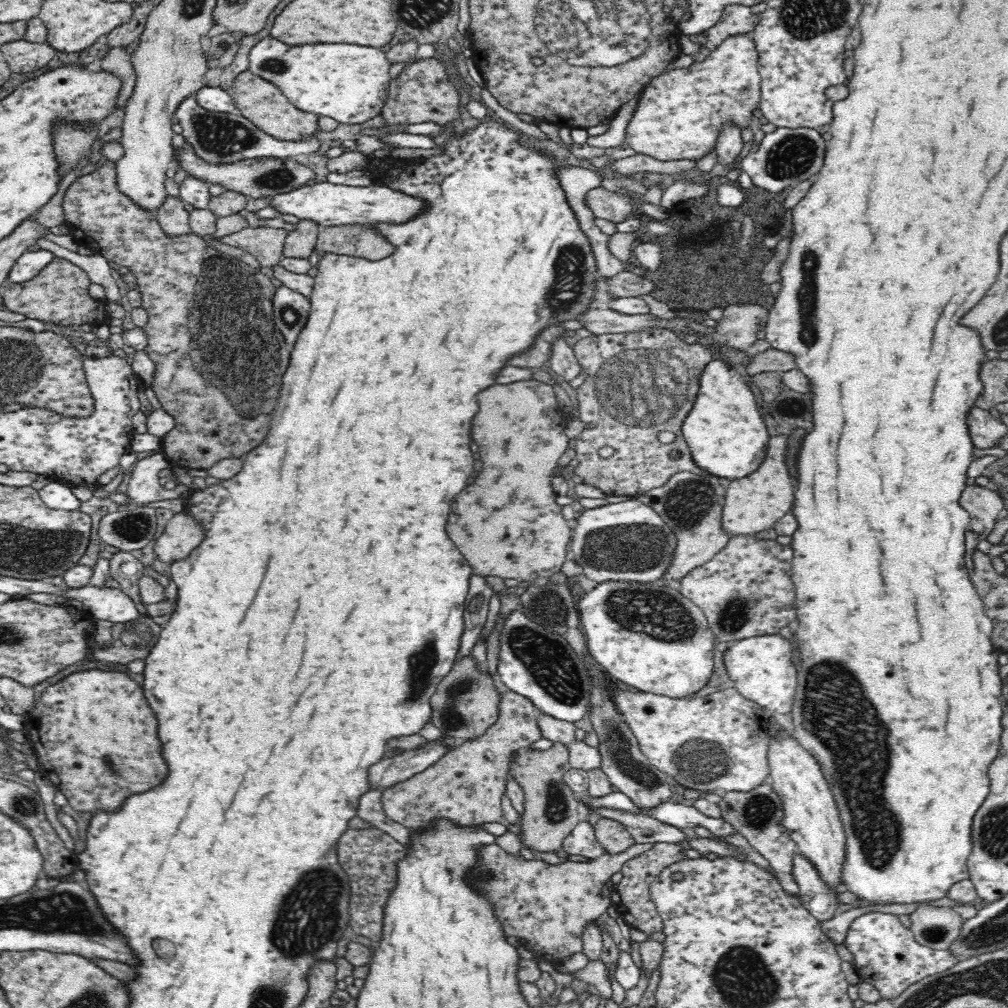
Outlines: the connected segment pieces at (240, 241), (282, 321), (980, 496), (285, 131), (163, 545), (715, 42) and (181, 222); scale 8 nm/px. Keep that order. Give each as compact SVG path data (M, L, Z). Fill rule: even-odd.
M247 226L236 233L218 239L253 254L259 262L259 267L272 268L281 261L286 236L288 231L285 229Z
M284 285L275 290L272 297L273 321L286 338L287 344L296 344L298 334L308 320L311 302L306 295Z
M968 485L959 498L962 508L969 513L970 524L966 530L965 548L968 568L974 564L973 554L980 540L986 537L996 524L998 512L1005 508L1003 498L991 486Z
M248 70L242 72L234 80L231 98L242 116L252 121L259 130L279 140L302 142L302 140L307 140L319 131L318 123L316 122L318 116L316 114L296 110L286 100L286 96L280 92L278 86L274 86L272 82L266 82L266 80Z
M176 513L167 522L162 535L155 540L154 553L160 561L180 561L187 558L204 538L204 525L200 525L192 513Z
M730 4L722 12L720 22L716 26L703 31L707 37L704 46L713 51L730 36L751 33L758 21L758 12L753 11L751 7Z
M167 195L164 204L156 210L155 216L166 235L178 236L192 232L189 225L189 213L184 206L185 203L181 197Z

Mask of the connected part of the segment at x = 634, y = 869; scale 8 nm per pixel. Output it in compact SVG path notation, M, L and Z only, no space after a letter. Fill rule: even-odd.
M654 843L650 850L626 861L622 872L624 878L615 886L612 894L612 905L619 909L620 921L626 927L638 928L649 937L654 932L662 932L663 920L660 918L655 902L650 894L650 884L660 876L662 870L674 862L686 859L682 846L674 843Z

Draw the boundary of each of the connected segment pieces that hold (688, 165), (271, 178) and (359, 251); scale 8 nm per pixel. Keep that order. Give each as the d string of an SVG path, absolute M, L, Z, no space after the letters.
M635 154L626 158L615 160L612 169L621 175L630 176L634 173L654 173L654 174L676 174L688 172L695 168L695 160L656 160L646 154Z
M188 144L181 149L177 159L178 162L175 164L181 165L188 175L200 177L208 184L221 184L225 190L240 192L252 198L286 194L286 192L296 190L316 178L314 171L309 167L286 158L250 158L250 160L232 162L232 164L210 164L196 155L194 149Z
M342 225L319 230L315 250L338 253L370 260L386 258L394 246L386 242L372 225Z

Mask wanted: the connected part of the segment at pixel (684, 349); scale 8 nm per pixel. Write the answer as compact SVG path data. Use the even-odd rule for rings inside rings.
M648 328L642 332L624 334L593 334L576 342L573 351L587 372L584 382L574 390L577 416L588 424L575 442L575 458L579 464L574 467L574 472L583 478L584 483L600 488L606 495L638 497L664 486L673 474L682 471L704 472L694 463L681 426L694 406L703 368L712 360L712 350L707 345L699 341L688 345L671 330ZM603 446L610 446L610 450L614 450L609 458L598 455L598 450L602 450ZM674 450L679 453L678 458L670 456Z

